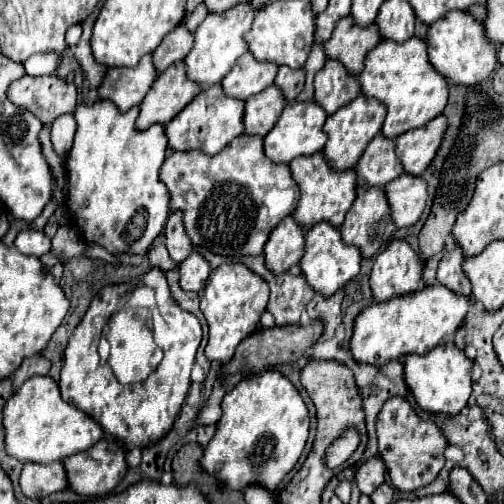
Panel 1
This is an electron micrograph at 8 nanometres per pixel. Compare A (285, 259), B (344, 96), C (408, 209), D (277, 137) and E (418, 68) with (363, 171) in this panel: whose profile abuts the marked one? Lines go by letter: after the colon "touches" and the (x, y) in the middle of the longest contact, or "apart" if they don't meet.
A: apart
B: apart
C: touches (393, 179)
D: apart
E: touches (386, 136)

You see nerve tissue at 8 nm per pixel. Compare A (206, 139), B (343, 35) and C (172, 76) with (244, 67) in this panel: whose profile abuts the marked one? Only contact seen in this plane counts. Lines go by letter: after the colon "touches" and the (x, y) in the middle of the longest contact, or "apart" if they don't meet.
A: touches (230, 96)
B: apart
C: apart

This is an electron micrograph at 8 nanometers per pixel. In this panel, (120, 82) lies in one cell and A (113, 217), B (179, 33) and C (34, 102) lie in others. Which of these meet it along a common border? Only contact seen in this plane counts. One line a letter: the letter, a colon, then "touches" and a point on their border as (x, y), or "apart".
A: touches (116, 106)
B: touches (153, 64)
C: apart

